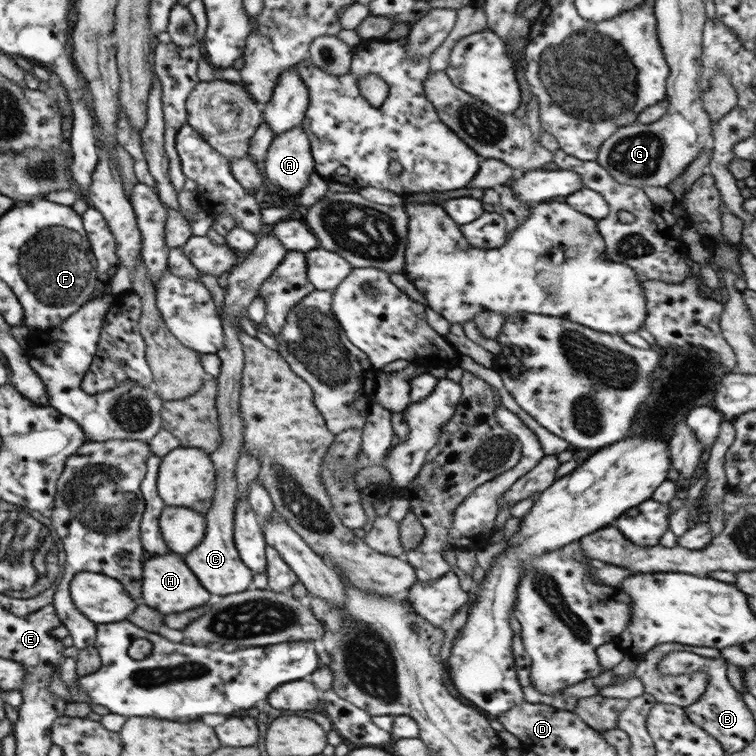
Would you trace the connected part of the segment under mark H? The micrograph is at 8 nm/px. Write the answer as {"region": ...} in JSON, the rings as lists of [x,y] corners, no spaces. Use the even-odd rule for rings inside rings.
{"region":[[[170,552],[166,555],[145,556],[143,561],[143,585],[141,588],[142,598],[146,606],[162,612],[162,614],[172,614],[172,612],[184,612],[190,608],[196,608],[198,604],[206,604],[210,600],[210,594],[198,584],[196,576],[192,574],[189,566],[184,564],[184,560],[176,553]]]}

